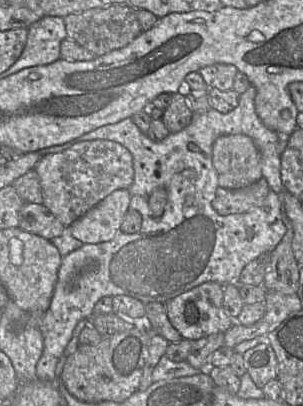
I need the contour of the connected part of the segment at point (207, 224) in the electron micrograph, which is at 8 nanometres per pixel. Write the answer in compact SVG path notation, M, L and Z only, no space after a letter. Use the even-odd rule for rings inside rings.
M251 85L244 93L240 94L239 96L239 103L238 106L226 113L223 114L221 112L218 112L214 109L209 109L208 111L201 113L201 114L194 114L191 122L187 127L185 127L183 130L176 132L176 133L170 133L165 139L163 139L160 142L154 142L152 141L147 134L141 132L139 128L134 124L131 118L123 119L115 124L110 124L106 126L99 127L91 132L88 132L80 137L77 137L69 142L66 142L64 144L50 146L44 149L39 150L40 154L42 156L48 155L48 154L54 154L59 153L67 148L71 147L72 145L82 142L82 141L90 141L90 140L111 140L114 142L117 142L124 146L132 155L133 159L133 169L134 169L134 177L133 182L131 186L128 188L131 193L131 199L129 203L129 209L138 211L142 216L142 225L138 232L127 234L123 232L119 232L112 240L107 242L100 242L97 244L83 244L79 249L74 250L67 254L66 256L62 257L61 264L58 269L57 273L57 282L54 288L54 293L51 299L51 303L47 311L45 312L41 323L39 325L39 330L43 336L43 343L44 343L44 349L42 356L40 357L39 361L36 365L36 378L44 381L52 381L56 378L55 376L55 370L56 366L61 359L61 357L64 355L64 351L66 349L67 344L71 340L73 331L75 326L80 322L81 320L87 320L93 315L93 309L95 304L103 297L114 297L118 295L127 295L130 297L133 297L135 299L140 300L144 304L148 304L150 302L159 302L159 303L167 303L169 300L173 299L174 297L187 292L191 289L193 289L196 286L199 286L202 283L205 282L216 282L221 285L226 285L228 283L237 283L237 280L244 269L244 267L262 255L265 252L271 252L282 240L283 236L286 233L286 227L282 221L282 200L280 194L285 191L282 181L281 181L281 160L280 155L283 153L286 143L287 143L287 137L280 136L277 132L267 128L260 118L258 117L256 110L255 110L255 96L256 96L256 88ZM236 134L242 134L250 137L256 147L258 148L260 154L261 154L261 162L262 162L262 177L265 178L270 186L270 191L261 207L254 208L252 210L249 210L248 212L240 213L240 214L230 214L230 215L220 215L217 213L217 211L212 207L212 201L215 198L215 193L218 185L218 176L217 172L213 166L212 163L212 150L213 150L213 143L214 141L224 135L236 135ZM157 188L164 188L167 192L167 203L164 209L164 212L162 216L159 218L154 218L151 215L151 211L148 205L147 197Z

